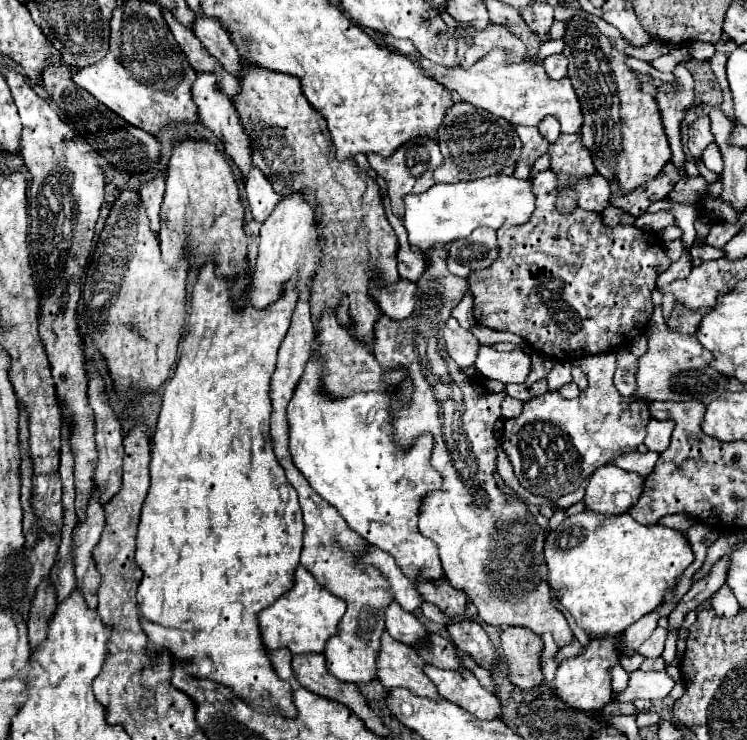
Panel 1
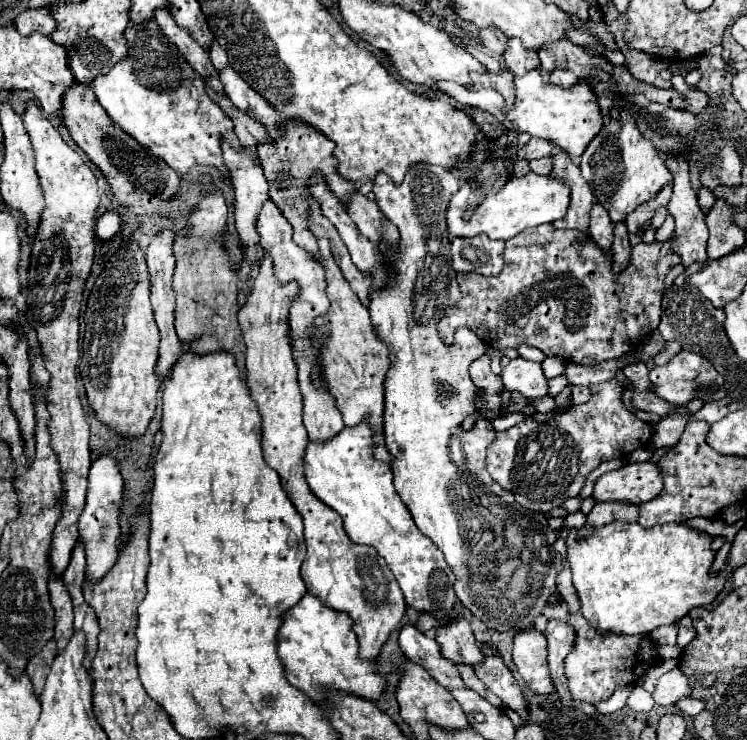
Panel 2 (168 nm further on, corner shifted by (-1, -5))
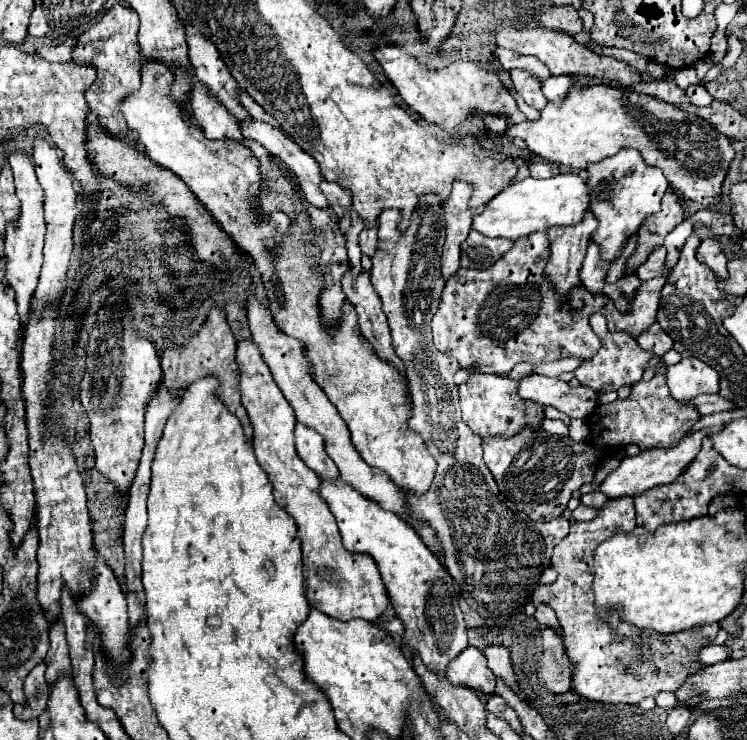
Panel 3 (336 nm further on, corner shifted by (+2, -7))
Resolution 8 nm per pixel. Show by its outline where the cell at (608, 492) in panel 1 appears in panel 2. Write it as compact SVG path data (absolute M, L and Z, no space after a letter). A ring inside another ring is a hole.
M655 462L625 464L619 470L603 474L595 484L597 502L625 500L633 504L643 504L655 498L663 490L661 470Z

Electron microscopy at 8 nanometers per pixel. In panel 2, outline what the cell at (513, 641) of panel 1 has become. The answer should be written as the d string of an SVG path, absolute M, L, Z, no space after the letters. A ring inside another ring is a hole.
M535 628L519 632L513 644L513 662L535 694L551 694L555 690L549 676L547 638L543 632Z

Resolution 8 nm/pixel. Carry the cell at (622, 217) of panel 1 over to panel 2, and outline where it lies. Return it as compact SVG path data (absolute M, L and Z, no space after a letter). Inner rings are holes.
M619 224L615 230L615 242L613 242L613 270L619 274L623 268L627 268L629 262L629 234L627 234L627 226Z

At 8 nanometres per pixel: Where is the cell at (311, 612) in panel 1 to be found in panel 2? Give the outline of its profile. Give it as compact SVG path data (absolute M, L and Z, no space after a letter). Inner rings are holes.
M305 594L299 604L285 614L277 652L285 664L289 684L321 706L327 706L327 690L339 690L377 702L387 688L385 674L377 672L377 658L359 658L359 642L351 630L351 618L345 612L327 608L311 594Z

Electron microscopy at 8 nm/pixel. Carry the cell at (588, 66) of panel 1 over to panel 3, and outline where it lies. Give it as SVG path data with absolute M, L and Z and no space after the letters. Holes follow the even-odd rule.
M622 148L618 154L604 158L602 162L590 164L586 168L586 184L590 188L590 210L598 218L598 228L592 234L592 242L600 244L604 250L604 260L618 258L628 236L638 232L646 216L660 210L660 200L668 188L668 180L660 172L640 158L634 148Z

